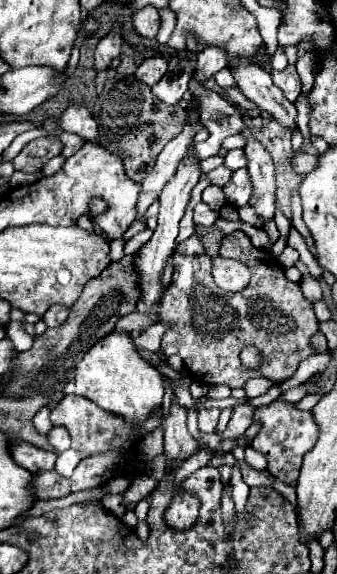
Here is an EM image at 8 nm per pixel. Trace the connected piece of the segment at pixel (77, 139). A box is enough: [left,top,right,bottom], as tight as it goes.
[59,132,85,158]

